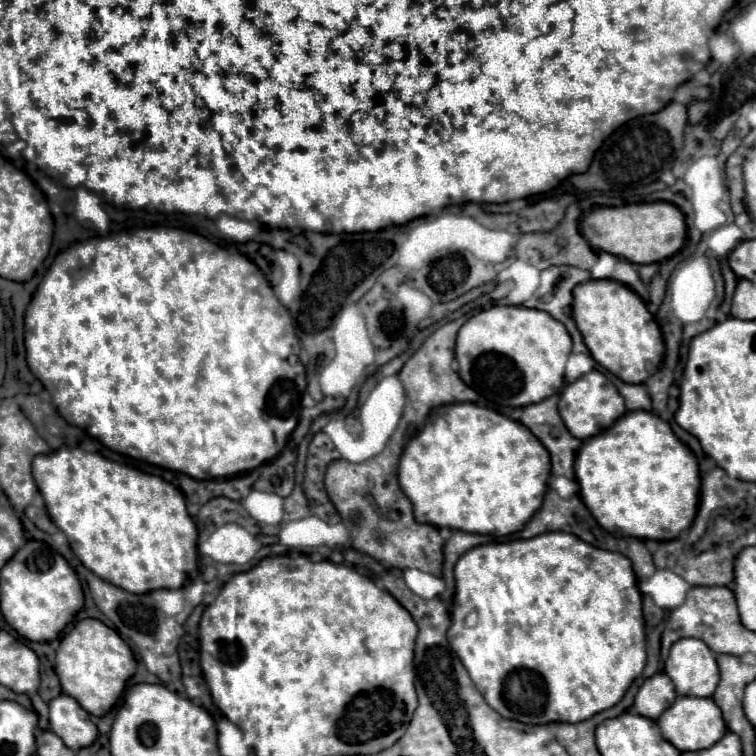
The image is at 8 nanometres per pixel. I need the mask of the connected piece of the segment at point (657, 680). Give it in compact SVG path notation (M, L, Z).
M658 672L638 690L634 698L634 710L646 718L656 720L666 708L670 708L670 704L674 704L674 700L676 692L672 680L664 672Z

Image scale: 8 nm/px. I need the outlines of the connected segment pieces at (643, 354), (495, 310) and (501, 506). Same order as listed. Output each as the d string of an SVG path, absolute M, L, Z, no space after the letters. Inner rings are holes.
M588 280L574 288L572 316L592 358L628 384L646 382L662 364L664 340L660 326L642 298L616 280Z
M492 306L460 328L456 340L458 374L496 406L528 406L562 390L570 350L572 338L566 326L548 312L524 306Z
M470 402L434 408L424 430L404 448L398 466L400 488L412 502L418 522L490 536L508 536L526 526L542 504L548 476L550 454L524 424Z

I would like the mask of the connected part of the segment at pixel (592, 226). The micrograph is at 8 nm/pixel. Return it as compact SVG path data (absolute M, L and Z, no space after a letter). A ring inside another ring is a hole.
M670 202L602 206L582 220L582 234L594 250L604 250L634 264L652 264L674 256L686 240L686 220Z

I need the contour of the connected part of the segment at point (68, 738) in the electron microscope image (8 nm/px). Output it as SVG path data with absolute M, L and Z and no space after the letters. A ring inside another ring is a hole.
M60 694L50 702L50 730L74 752L90 746L98 736L90 714L68 694Z

